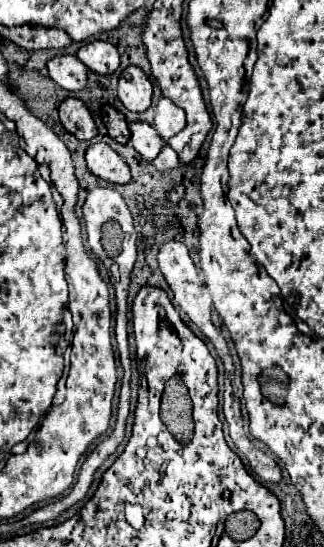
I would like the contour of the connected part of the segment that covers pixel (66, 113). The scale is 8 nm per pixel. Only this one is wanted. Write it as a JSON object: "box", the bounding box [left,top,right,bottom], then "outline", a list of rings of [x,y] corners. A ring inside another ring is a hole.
{"box":[58,98,98,140],"outline":[[[66,98],[66,100],[62,100],[58,112],[60,112],[62,126],[70,134],[74,134],[78,140],[92,140],[98,134],[94,120],[92,120],[92,114],[82,100]]]}

